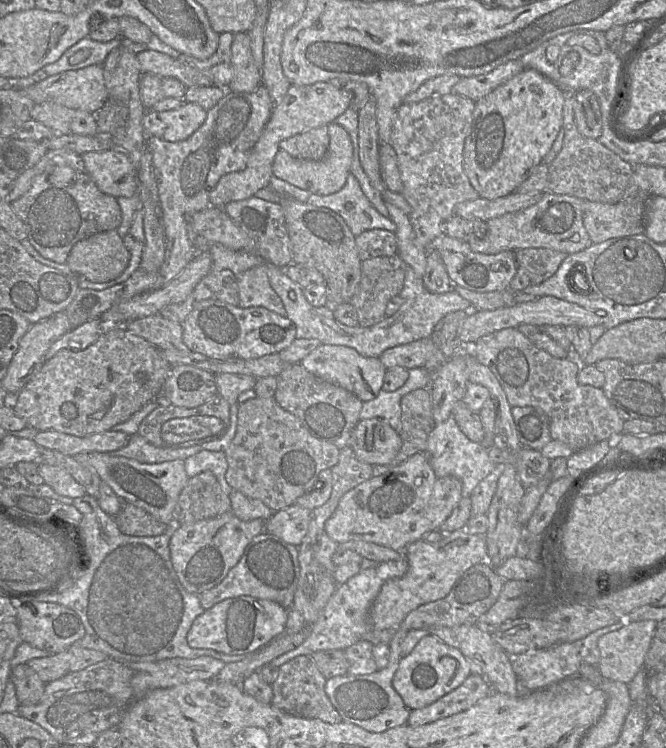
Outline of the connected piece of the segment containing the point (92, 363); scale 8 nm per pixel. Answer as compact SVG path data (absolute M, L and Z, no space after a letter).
M119 327L103 334L83 350L61 349L46 360L40 371L12 398L13 410L27 426L37 431L54 430L77 437L108 431L160 397L171 368L161 349L125 327Z

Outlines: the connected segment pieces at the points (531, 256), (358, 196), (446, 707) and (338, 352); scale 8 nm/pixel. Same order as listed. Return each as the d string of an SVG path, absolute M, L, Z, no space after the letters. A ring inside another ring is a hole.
M545 248L517 249L514 254L517 268L525 270L532 285L550 278L567 257L566 253Z
M349 173L340 191L330 195L311 194L306 202L319 207L327 207L338 213L354 236L371 229L396 231L395 223L390 217L383 216L373 207L352 173Z
M473 672L456 689L439 698L432 704L410 711L407 724L420 726L465 711L492 692L488 681L479 673Z
M321 344L309 353L300 364L314 376L344 388L362 402L376 398L382 389L386 368L379 358L363 357L346 346Z

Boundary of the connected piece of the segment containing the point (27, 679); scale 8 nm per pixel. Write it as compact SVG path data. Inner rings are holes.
M27 663L12 669L11 680L15 685L20 705L35 705L41 701L46 683Z

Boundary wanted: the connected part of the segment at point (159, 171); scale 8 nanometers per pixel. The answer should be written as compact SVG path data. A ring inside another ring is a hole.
M263 85L251 93L227 90L223 98L207 111L204 123L189 138L169 142L147 136L146 148L152 153L160 217L166 236L166 258L151 290L167 285L195 257L196 248L189 240L186 214L204 210L210 205L210 192L222 176L246 168L273 108L269 92Z

